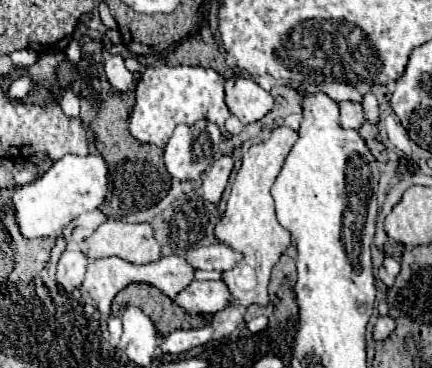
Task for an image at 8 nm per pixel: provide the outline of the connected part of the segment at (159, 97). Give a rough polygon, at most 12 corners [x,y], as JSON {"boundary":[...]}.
{"boundary":[[148,66],[130,134],[166,146],[174,128],[208,118],[224,130],[224,76]]}

